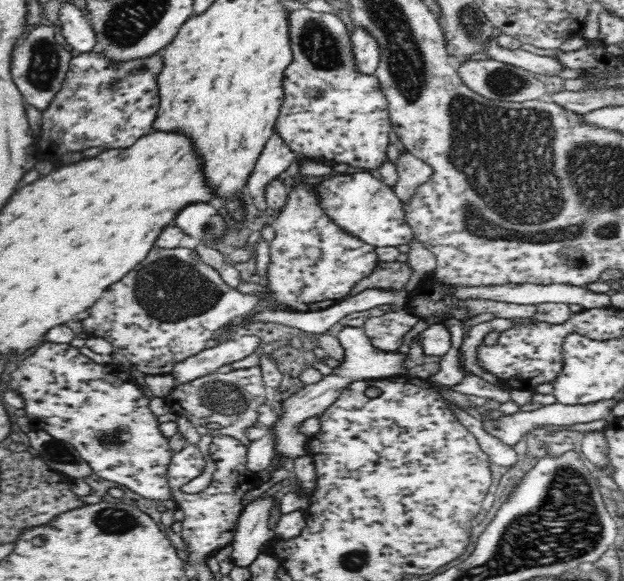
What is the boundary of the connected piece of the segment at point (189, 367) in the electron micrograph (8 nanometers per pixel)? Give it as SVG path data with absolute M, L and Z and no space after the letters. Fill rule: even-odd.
M251 335L217 341L209 344L203 351L177 362L172 367L170 375L176 385L179 385L205 377L219 369L226 370L232 363L251 355L259 347L259 343L259 338Z

